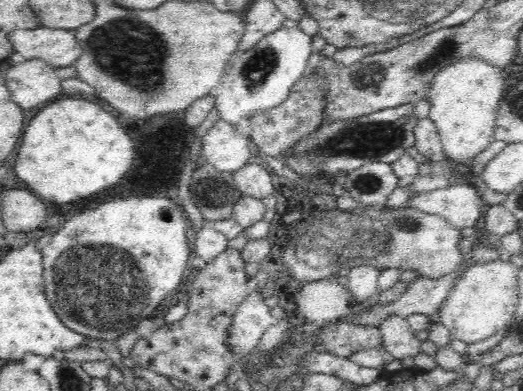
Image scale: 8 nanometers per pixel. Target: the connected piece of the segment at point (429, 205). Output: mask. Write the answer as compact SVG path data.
M454 183L428 193L416 194L409 200L409 206L427 214L438 214L451 227L461 230L475 226L483 216L485 203L482 197L475 186Z

